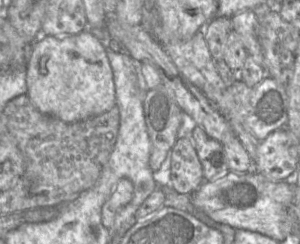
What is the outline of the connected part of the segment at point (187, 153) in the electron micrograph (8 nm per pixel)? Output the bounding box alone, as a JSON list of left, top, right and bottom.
[170,137,203,194]

